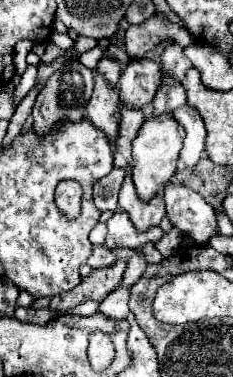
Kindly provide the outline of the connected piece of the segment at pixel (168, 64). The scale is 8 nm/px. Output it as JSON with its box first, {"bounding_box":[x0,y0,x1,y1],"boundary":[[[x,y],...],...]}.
{"bounding_box":[162,45,192,81],"boundary":[[[170,45],[164,49],[164,53],[162,53],[164,77],[174,77],[176,81],[182,81],[186,75],[186,69],[190,69],[190,67],[192,67],[192,63],[186,61],[186,57],[182,57],[182,47]]]}

